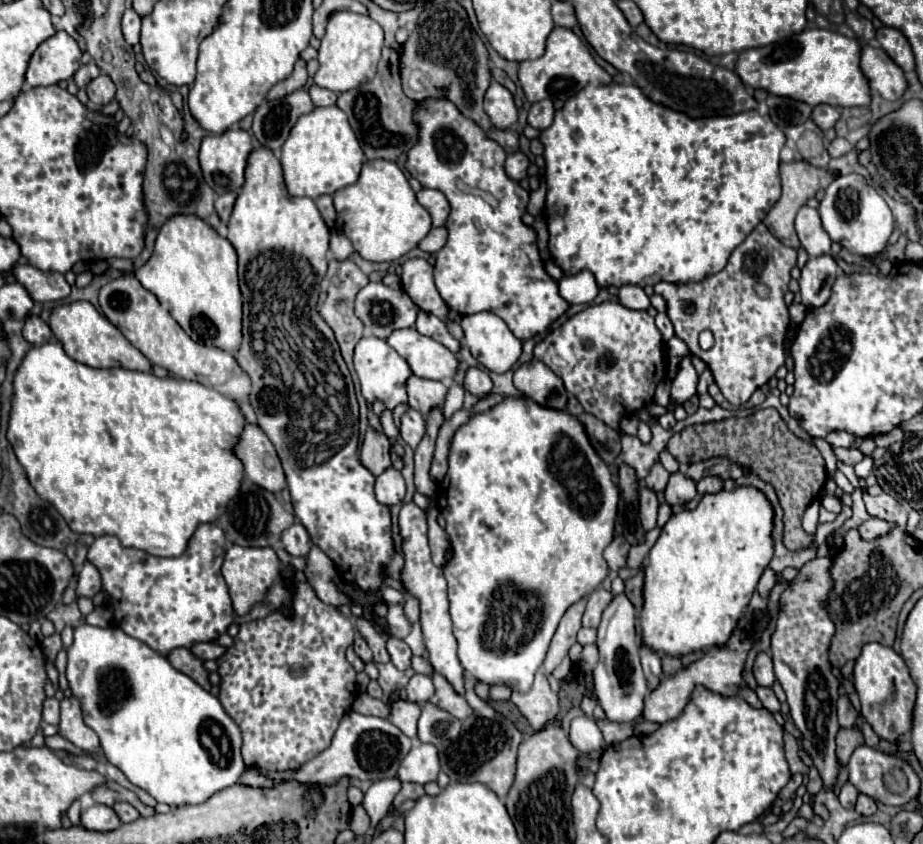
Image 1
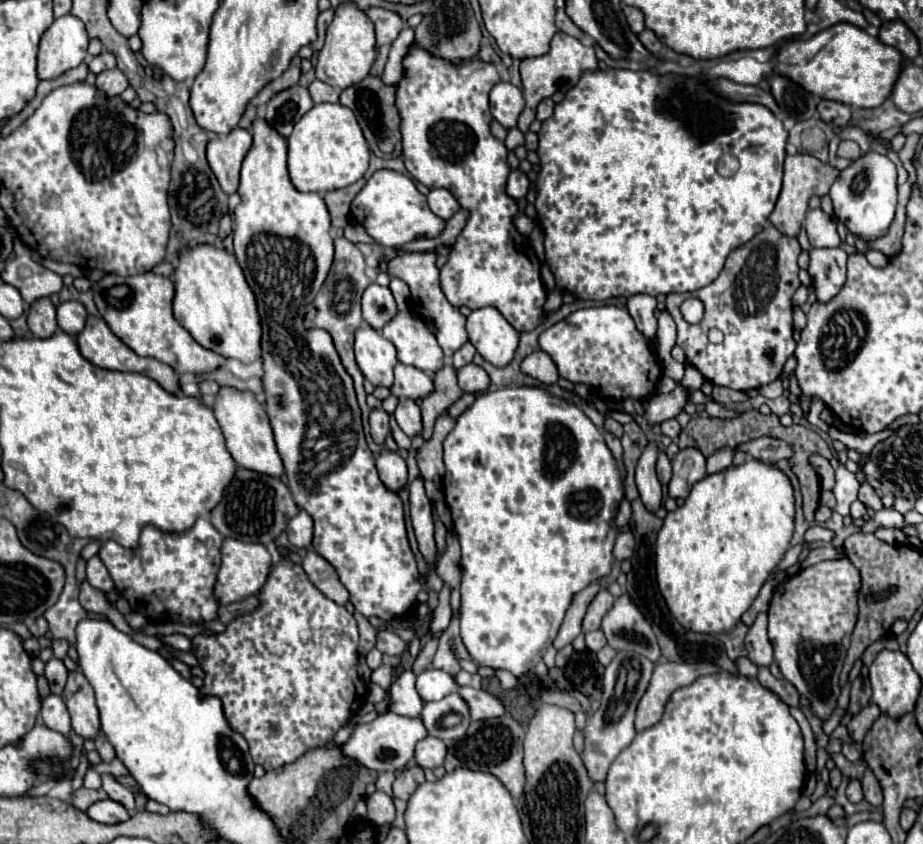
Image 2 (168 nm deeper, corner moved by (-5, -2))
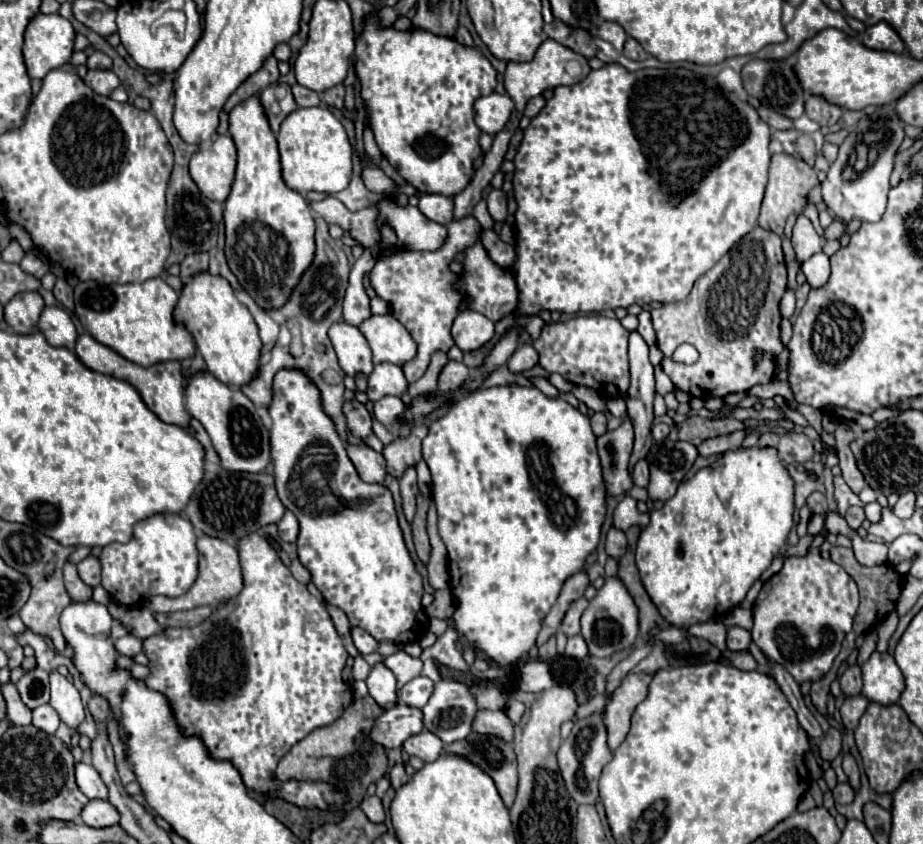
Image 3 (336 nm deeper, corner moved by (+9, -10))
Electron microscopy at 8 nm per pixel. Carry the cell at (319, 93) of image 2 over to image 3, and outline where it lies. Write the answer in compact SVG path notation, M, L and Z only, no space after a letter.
M294 84L294 86L292 86L292 94L294 94L296 104L298 104L300 108L308 108L308 106L320 106L320 104L322 104L320 96L318 96L314 90L308 90L308 88L300 86L300 84Z

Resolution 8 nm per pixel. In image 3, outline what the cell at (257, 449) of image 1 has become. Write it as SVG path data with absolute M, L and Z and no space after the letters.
M194 374L186 384L186 410L190 416L200 420L206 428L216 454L226 470L232 472L264 472L270 464L268 430L264 428L254 404L240 392L230 390L226 384L216 380L212 374Z

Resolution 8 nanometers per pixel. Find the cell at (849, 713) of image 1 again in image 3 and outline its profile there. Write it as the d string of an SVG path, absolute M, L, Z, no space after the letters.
M854 664L840 676L840 686L842 686L842 692L846 698L860 694L860 690L862 690L862 676L860 674L862 674L860 668Z

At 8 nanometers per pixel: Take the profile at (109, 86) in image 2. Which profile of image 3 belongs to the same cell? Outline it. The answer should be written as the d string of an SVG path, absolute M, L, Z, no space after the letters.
M88 70L84 82L100 96L110 96L112 90L120 86L120 80L112 70Z

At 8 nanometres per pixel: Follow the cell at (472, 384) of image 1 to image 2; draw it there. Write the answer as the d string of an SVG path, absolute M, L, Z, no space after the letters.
M466 364L458 370L458 386L464 392L474 392L474 394L482 394L488 390L490 386L490 378L484 372L484 368L476 366L476 364Z

